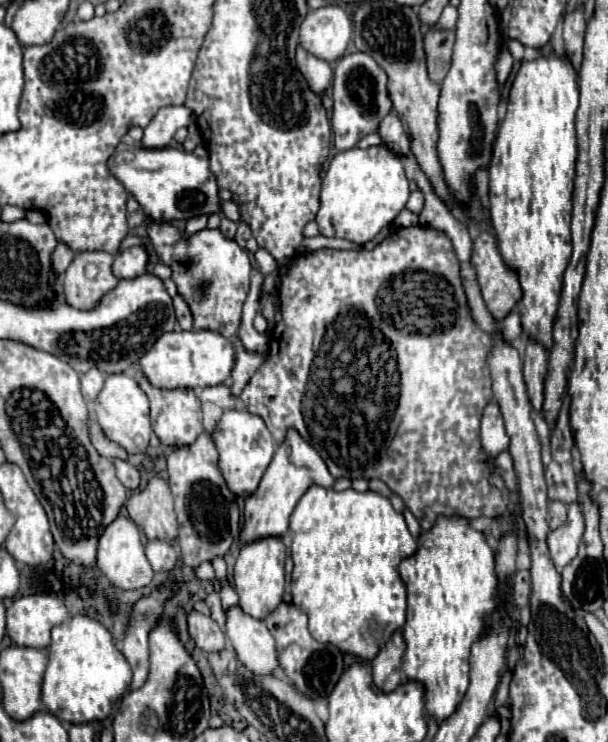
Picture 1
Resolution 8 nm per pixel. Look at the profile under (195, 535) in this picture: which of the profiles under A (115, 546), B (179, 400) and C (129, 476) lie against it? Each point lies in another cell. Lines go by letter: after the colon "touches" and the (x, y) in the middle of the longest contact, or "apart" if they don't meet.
A: apart
B: touches (188, 444)
C: apart

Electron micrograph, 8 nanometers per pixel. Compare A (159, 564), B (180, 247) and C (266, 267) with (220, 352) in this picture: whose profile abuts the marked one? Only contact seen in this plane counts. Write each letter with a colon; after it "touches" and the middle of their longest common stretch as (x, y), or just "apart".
A: apart
B: touches (214, 331)
C: apart

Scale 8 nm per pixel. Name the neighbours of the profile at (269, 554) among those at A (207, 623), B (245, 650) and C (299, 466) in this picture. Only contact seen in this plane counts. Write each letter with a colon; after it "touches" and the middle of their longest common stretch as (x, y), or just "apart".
A: apart
B: touches (249, 614)
C: touches (263, 538)

